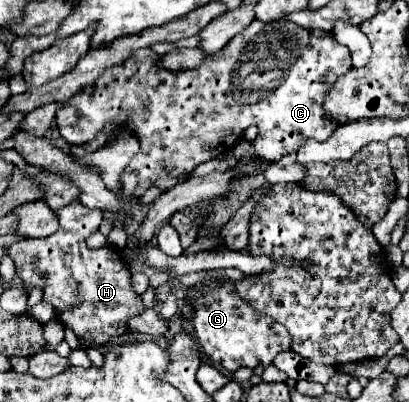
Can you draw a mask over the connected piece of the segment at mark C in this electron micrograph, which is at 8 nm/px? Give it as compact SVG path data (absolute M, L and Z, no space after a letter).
M253 20L237 34L237 38L231 38L217 54L207 56L203 64L193 70L171 72L159 68L157 54L151 48L133 52L125 62L111 66L105 70L105 74L101 74L101 78L97 78L97 82L85 90L79 90L69 102L65 102L63 108L57 110L57 126L69 144L89 142L103 130L107 122L117 122L119 126L129 128L139 138L141 152L135 154L125 168L121 190L127 196L141 198L151 186L157 186L163 192L171 190L181 180L189 178L199 164L229 152L251 124L259 128L255 152L269 162L277 162L285 154L297 152L309 138L325 142L339 124L335 118L325 114L323 102L337 78L349 72L349 68L349 48L341 46L331 34L301 28L289 20Z

